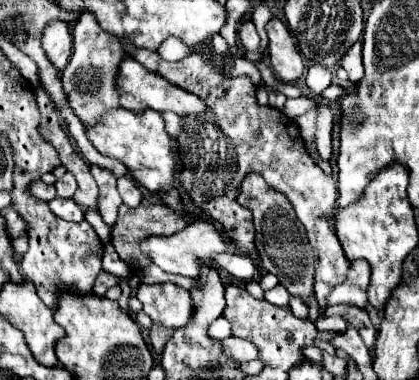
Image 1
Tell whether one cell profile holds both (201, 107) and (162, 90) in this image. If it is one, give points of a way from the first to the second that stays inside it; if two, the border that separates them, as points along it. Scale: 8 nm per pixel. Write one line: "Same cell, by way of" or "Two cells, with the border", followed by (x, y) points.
Same cell, by way of (164, 104)

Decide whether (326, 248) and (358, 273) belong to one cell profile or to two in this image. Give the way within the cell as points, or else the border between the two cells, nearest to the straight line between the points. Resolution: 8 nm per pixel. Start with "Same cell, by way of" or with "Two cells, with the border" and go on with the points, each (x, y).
Two cells, with the border (328, 306), (326, 303), (327, 296), (329, 296), (335, 286), (342, 284), (346, 280), (350, 263)

